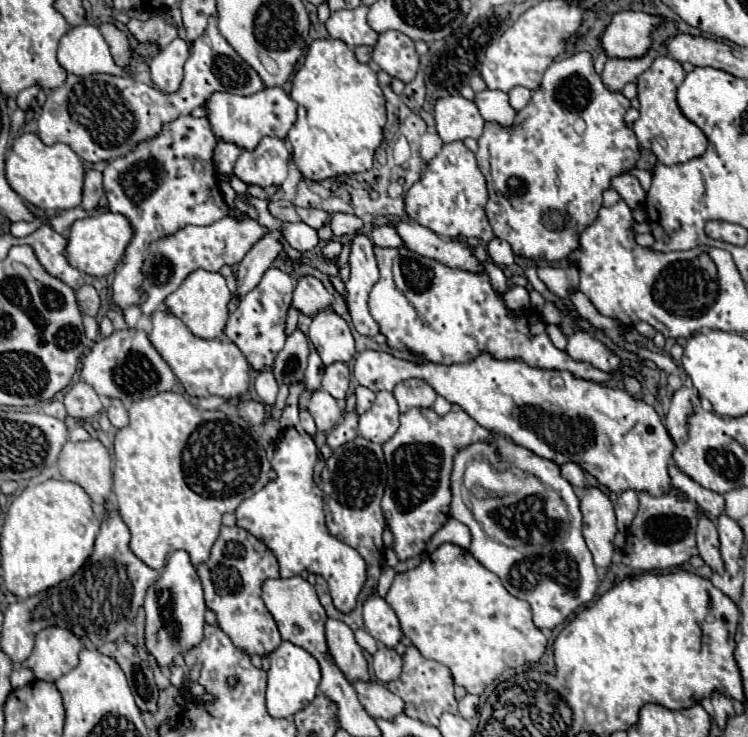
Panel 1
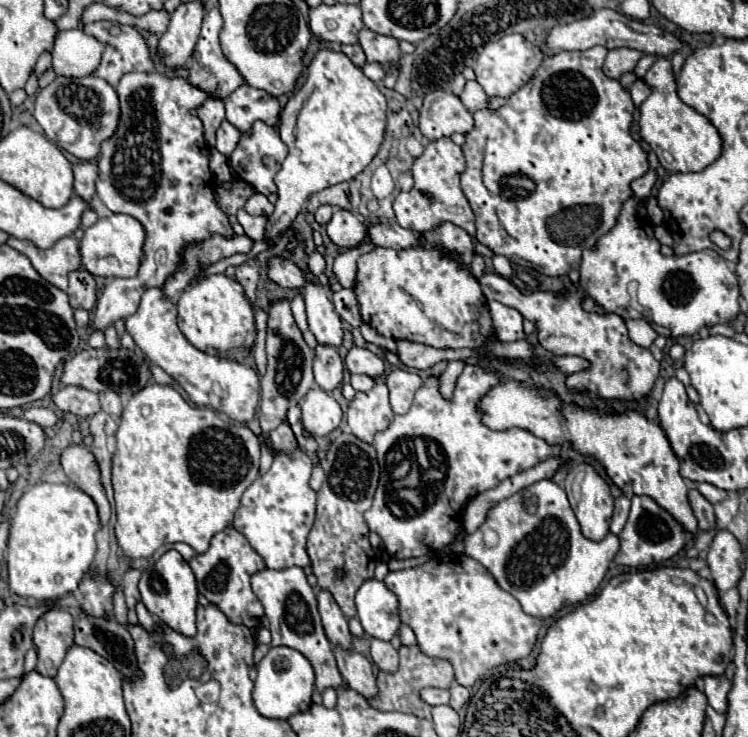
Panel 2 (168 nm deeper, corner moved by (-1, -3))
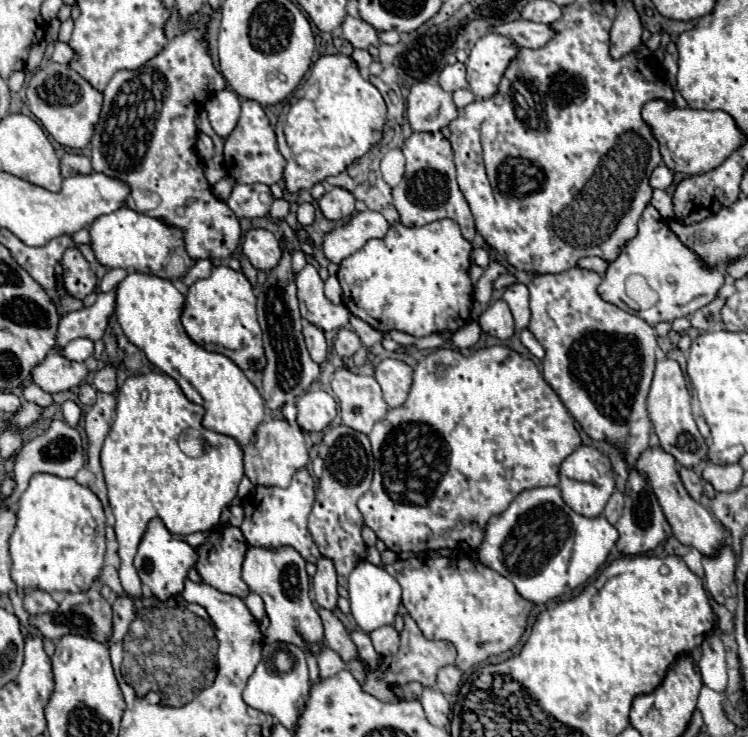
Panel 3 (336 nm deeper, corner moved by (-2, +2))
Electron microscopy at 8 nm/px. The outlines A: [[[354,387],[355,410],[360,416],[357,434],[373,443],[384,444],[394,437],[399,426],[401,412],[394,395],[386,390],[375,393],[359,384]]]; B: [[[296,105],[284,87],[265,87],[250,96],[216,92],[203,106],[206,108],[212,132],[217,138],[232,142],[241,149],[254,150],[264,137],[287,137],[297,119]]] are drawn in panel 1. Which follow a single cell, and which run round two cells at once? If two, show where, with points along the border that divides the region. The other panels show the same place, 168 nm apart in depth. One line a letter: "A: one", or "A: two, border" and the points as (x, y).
A: two, border (375, 393), (369, 408), (359, 415)
B: one

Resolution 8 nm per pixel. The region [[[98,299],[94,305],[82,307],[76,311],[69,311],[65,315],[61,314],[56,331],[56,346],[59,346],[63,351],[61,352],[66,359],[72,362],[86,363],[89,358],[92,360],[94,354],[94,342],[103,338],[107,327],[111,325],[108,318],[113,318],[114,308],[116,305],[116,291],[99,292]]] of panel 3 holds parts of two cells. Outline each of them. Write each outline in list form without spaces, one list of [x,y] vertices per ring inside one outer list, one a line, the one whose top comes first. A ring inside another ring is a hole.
[[[116,291],[99,292],[94,305],[82,307],[76,311],[61,314],[56,331],[56,346],[61,349],[76,338],[88,338],[92,342],[103,338],[107,327],[111,325],[108,318],[113,318],[116,305]]]
[[[76,338],[64,346],[61,352],[66,359],[72,362],[86,363],[92,360],[94,354],[94,343],[88,338]]]

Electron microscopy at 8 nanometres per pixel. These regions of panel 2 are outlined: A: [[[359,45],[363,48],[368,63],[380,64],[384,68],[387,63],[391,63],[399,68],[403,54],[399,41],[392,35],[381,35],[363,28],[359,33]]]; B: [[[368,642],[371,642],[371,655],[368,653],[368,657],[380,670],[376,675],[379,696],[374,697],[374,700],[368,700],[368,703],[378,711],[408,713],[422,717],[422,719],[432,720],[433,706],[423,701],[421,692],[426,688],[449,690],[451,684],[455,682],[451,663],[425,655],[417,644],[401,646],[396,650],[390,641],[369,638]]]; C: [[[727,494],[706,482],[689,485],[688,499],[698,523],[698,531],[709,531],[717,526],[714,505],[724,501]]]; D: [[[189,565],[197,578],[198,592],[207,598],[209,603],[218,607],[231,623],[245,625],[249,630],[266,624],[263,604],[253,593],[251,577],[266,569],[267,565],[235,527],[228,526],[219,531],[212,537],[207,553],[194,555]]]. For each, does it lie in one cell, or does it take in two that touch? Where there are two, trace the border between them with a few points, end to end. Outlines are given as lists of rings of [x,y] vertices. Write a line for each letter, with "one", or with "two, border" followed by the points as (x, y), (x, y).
A: one
B: two, border (398, 650), (399, 664), (396, 670), (394, 672), (380, 671)
C: two, border (693, 484), (702, 494), (713, 505)
D: one

